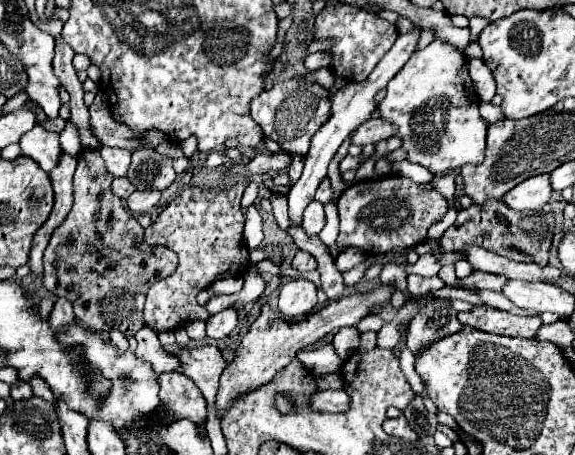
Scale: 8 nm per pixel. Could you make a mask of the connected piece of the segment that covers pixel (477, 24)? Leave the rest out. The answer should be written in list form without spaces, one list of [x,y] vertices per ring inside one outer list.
[[[472,17],[469,20],[469,28],[471,30],[470,42],[477,41],[481,31],[489,24],[488,20],[482,17]]]

